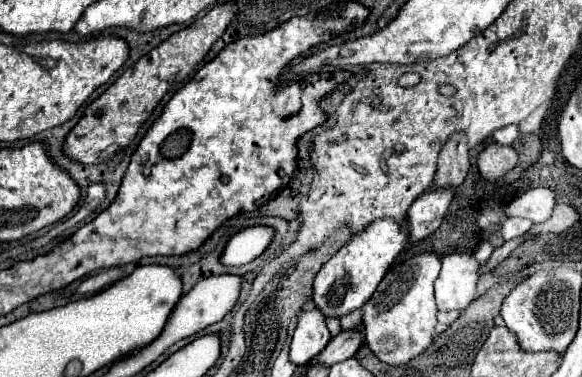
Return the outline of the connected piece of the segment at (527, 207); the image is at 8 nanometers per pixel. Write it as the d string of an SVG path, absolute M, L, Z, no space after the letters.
M531 188L507 206L507 216L521 216L533 222L545 222L555 208L555 192L549 188Z

